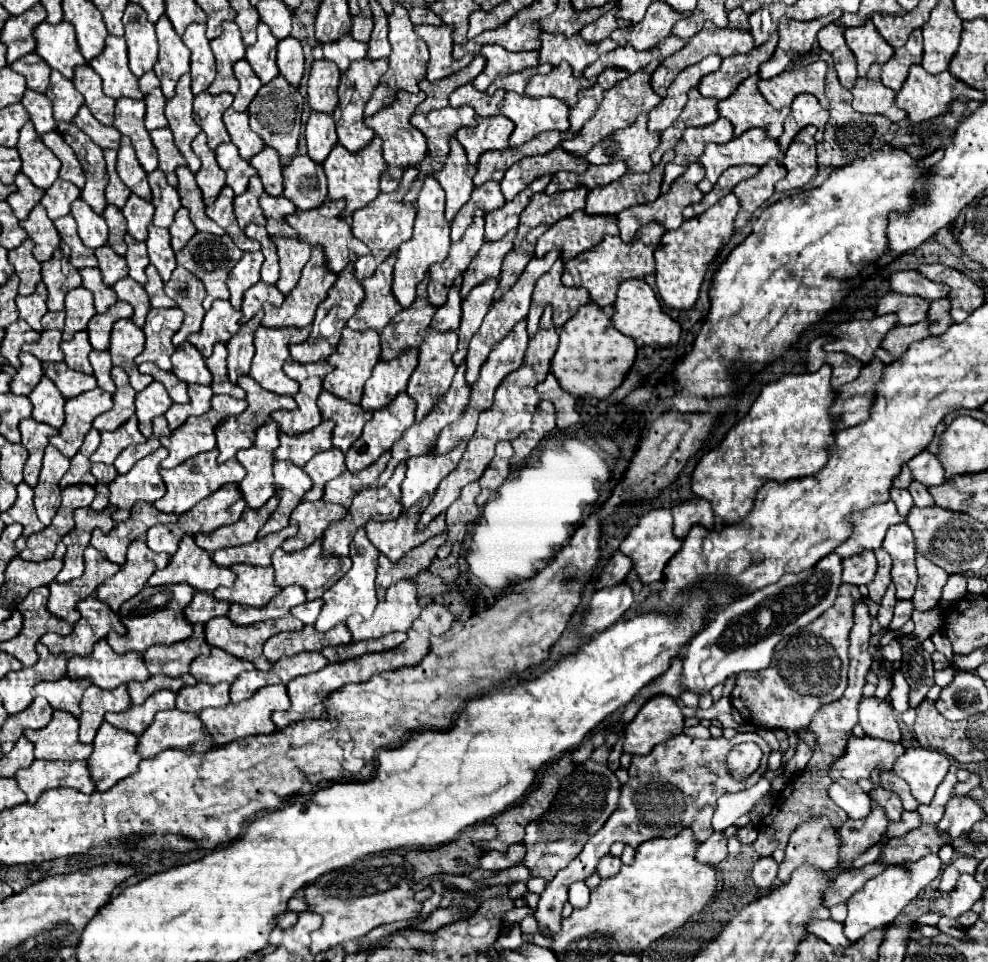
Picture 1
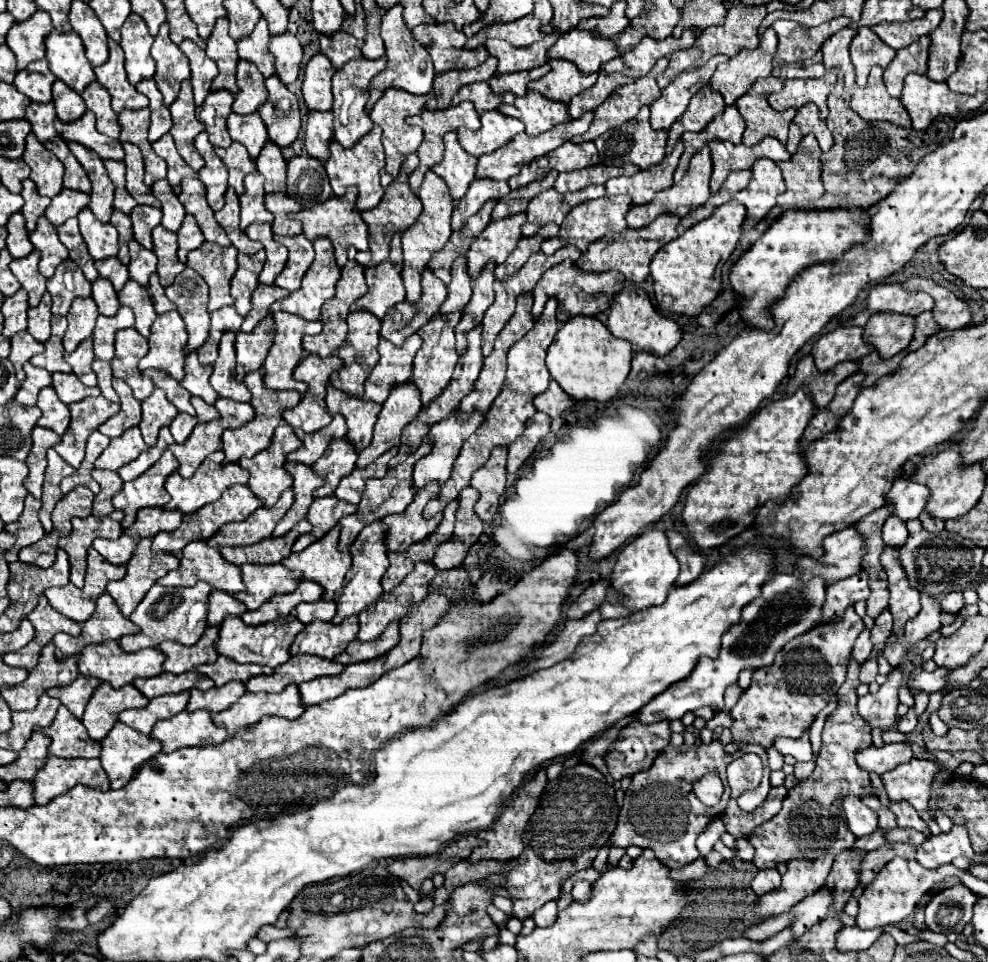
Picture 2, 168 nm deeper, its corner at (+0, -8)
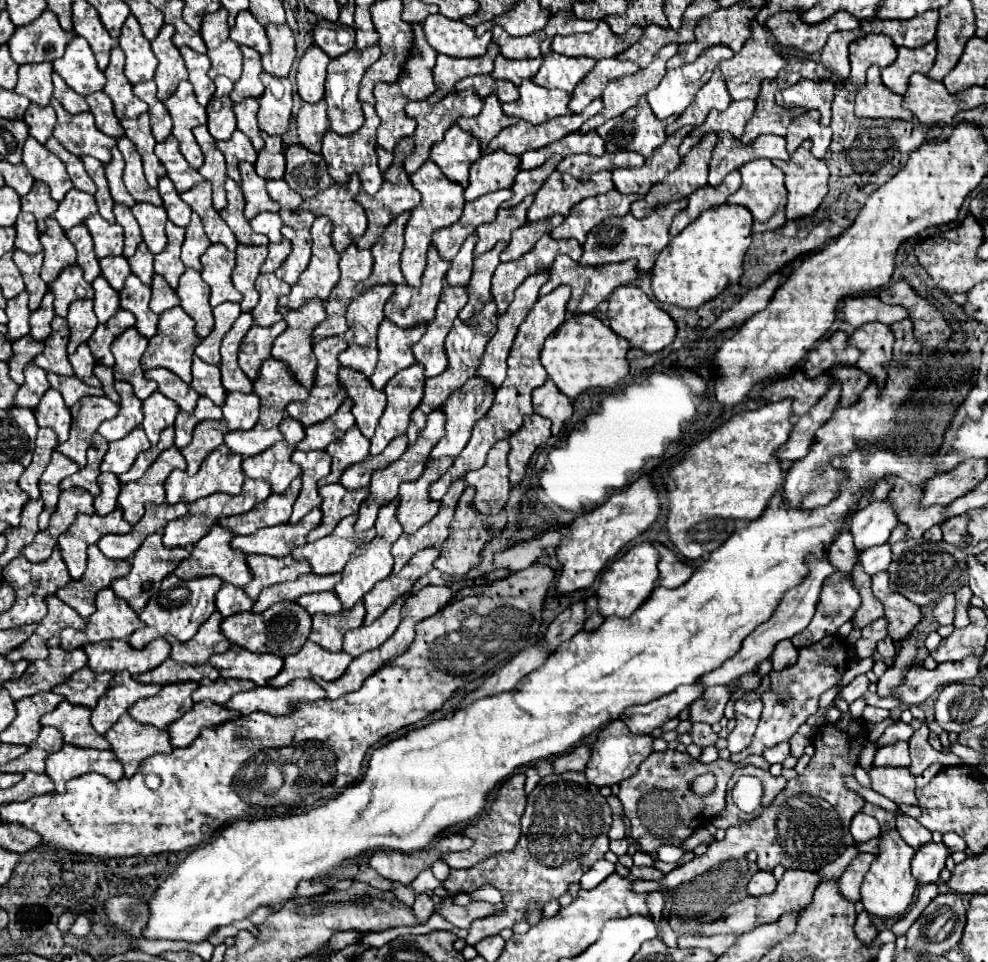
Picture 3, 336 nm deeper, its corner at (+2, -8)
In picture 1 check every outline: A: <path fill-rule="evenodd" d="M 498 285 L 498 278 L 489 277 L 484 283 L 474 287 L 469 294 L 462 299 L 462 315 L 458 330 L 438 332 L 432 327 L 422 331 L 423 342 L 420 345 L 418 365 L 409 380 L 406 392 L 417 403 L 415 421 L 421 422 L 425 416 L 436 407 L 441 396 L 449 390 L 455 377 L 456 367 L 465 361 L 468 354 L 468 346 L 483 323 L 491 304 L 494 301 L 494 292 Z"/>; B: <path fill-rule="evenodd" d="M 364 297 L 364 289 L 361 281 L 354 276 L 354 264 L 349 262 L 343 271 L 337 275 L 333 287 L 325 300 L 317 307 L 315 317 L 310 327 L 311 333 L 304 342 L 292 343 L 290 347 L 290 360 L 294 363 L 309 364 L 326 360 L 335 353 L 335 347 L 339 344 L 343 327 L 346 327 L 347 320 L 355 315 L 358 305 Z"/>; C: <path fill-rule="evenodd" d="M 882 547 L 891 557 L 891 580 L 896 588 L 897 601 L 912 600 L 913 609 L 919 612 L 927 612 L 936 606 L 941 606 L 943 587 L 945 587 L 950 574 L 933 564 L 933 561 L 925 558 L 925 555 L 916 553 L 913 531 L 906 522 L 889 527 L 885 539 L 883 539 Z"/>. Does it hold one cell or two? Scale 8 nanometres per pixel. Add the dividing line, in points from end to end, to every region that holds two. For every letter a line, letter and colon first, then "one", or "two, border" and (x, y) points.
A: two, border (456, 331), (457, 347), (451, 356), (455, 367)
B: one
C: two, border (916, 553), (917, 582), (912, 599)

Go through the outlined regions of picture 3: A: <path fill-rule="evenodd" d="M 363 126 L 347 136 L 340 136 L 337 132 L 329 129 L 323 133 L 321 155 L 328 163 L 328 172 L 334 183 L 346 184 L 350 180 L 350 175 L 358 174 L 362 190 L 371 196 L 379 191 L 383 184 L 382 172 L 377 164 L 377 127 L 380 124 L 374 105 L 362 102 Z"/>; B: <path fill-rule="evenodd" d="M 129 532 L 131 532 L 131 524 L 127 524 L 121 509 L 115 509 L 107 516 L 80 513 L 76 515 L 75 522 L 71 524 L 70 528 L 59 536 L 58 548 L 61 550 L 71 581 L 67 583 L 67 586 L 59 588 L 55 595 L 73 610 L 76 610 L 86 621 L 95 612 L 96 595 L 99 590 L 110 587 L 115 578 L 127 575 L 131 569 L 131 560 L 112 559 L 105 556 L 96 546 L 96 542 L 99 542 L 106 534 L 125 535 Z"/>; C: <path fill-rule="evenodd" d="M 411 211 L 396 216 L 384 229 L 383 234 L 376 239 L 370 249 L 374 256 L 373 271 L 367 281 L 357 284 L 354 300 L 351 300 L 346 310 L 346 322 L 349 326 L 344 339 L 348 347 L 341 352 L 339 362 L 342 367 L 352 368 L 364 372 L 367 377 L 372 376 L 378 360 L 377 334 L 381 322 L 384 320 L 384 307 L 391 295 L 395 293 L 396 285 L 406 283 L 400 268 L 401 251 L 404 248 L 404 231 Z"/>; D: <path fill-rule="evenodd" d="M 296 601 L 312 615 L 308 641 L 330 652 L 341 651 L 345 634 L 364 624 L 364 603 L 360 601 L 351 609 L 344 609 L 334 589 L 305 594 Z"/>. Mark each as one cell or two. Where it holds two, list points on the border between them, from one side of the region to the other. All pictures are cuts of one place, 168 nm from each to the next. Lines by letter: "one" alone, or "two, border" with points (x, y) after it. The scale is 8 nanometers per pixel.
A: one
B: two, border (95, 545), (92, 544), (86, 550), (83, 575), (77, 579), (71, 579)
C: two, border (396, 284), (377, 283), (362, 289), (356, 294)
D: two, border (344, 609), (336, 612), (319, 611), (312, 615)

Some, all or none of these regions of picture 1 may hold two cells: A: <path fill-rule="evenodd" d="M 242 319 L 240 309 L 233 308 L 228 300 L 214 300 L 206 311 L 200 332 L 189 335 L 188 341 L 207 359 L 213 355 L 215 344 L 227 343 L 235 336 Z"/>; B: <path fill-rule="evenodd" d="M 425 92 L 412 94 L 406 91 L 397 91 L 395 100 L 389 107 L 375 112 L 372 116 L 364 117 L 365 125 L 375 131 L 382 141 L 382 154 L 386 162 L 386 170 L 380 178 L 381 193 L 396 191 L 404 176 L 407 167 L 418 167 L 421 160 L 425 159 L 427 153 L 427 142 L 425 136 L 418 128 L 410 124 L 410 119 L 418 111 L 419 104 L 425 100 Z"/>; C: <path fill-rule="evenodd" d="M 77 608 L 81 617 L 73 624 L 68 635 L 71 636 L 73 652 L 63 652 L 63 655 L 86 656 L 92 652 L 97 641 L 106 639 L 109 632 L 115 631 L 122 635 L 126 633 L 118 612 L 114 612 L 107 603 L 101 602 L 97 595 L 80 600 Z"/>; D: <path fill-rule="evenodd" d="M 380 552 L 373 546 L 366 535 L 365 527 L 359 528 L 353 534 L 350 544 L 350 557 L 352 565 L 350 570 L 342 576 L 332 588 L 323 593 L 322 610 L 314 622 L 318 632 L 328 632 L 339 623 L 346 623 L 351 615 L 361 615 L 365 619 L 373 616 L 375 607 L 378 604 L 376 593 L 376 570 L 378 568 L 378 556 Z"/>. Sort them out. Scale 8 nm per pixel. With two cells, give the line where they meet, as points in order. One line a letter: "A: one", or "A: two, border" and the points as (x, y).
A: one
B: one
C: one
D: one

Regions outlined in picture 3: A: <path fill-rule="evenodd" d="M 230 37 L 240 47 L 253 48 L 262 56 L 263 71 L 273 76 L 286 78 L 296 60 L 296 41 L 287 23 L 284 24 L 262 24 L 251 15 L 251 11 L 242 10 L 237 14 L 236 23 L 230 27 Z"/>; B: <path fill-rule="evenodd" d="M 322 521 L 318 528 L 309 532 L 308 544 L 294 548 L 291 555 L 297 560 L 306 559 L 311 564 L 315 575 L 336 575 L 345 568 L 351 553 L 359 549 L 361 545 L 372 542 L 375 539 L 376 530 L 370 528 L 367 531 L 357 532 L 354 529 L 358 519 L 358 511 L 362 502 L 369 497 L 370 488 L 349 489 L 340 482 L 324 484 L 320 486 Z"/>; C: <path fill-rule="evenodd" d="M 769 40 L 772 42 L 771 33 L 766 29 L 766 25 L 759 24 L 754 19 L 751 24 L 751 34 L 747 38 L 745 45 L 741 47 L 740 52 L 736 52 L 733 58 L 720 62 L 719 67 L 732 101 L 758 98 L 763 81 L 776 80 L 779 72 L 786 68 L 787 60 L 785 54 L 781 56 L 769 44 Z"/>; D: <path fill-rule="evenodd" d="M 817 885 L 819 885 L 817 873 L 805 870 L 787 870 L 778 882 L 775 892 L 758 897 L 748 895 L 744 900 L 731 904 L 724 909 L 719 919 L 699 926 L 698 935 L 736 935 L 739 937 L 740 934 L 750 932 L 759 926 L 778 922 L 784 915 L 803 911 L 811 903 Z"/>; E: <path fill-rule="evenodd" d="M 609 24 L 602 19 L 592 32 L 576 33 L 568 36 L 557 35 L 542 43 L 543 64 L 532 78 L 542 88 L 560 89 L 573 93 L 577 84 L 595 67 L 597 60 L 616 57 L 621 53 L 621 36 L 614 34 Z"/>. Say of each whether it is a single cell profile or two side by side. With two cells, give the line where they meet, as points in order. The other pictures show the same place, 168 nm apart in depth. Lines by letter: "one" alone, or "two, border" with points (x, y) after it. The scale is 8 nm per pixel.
A: two, border (264, 26), (269, 48), (268, 52), (262, 56)
B: two, border (357, 513), (347, 515), (327, 535), (308, 543)
C: one
D: one
E: two, border (551, 40), (548, 45), (558, 53), (586, 55), (596, 60)

